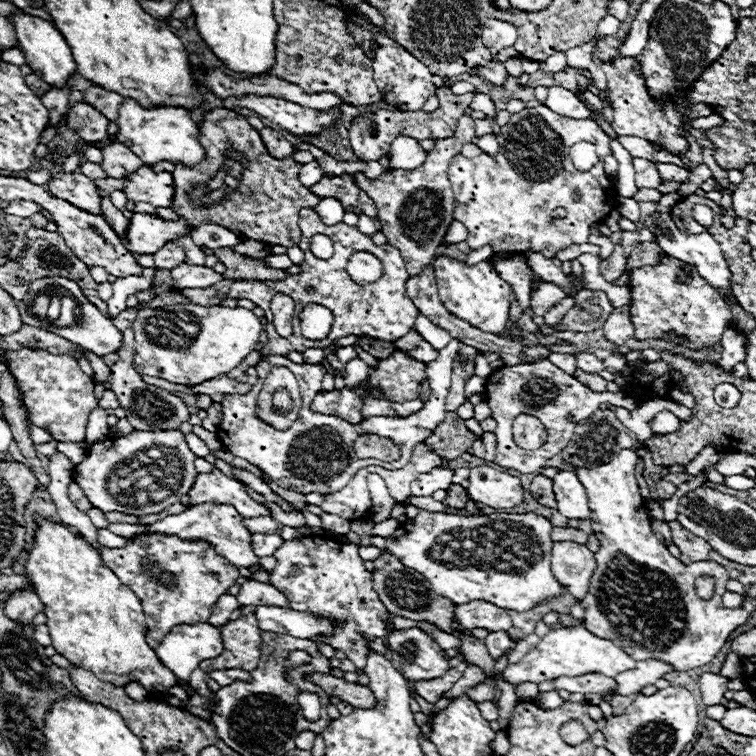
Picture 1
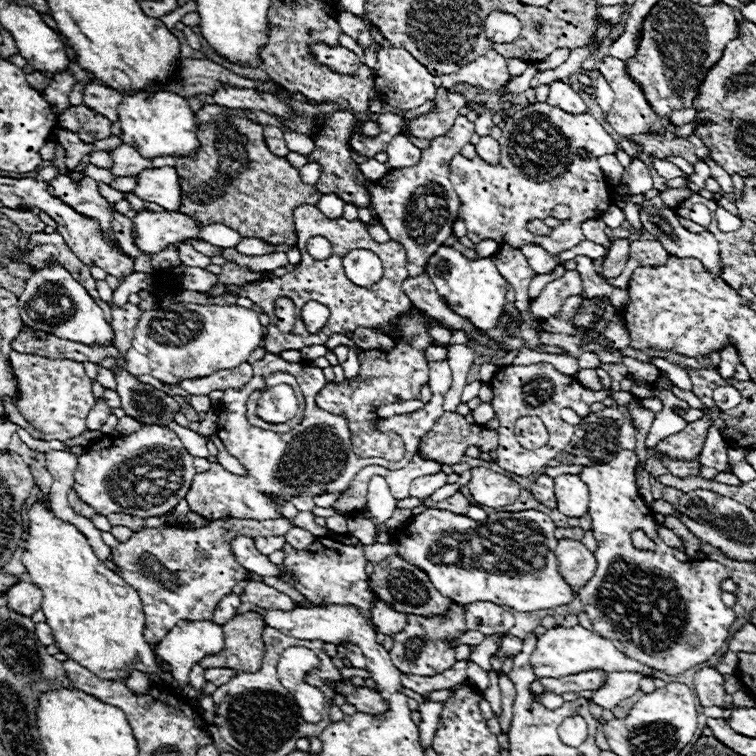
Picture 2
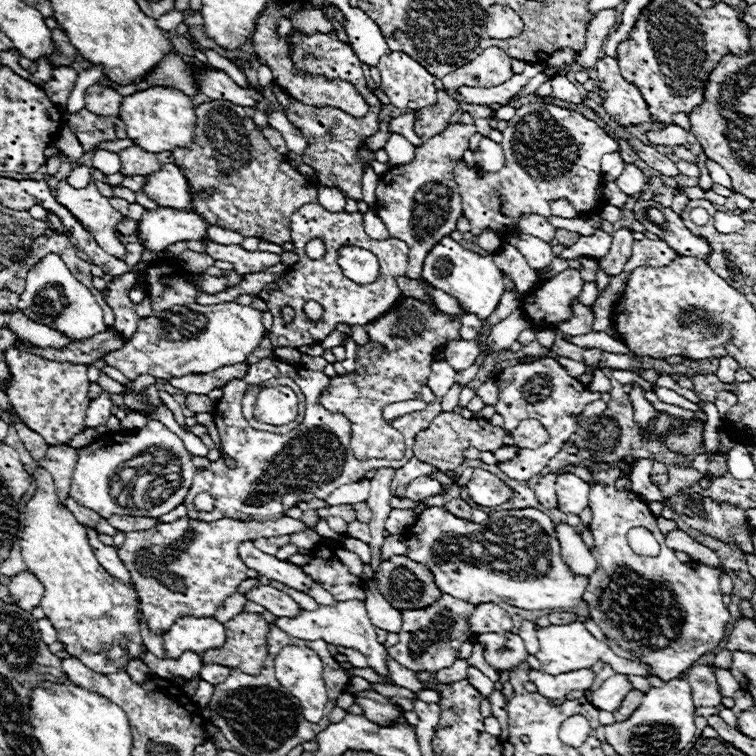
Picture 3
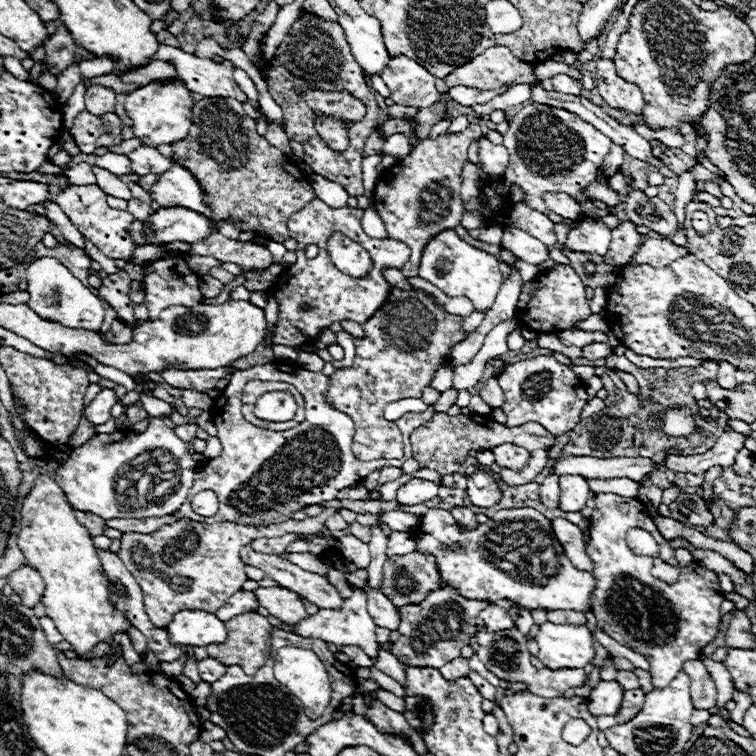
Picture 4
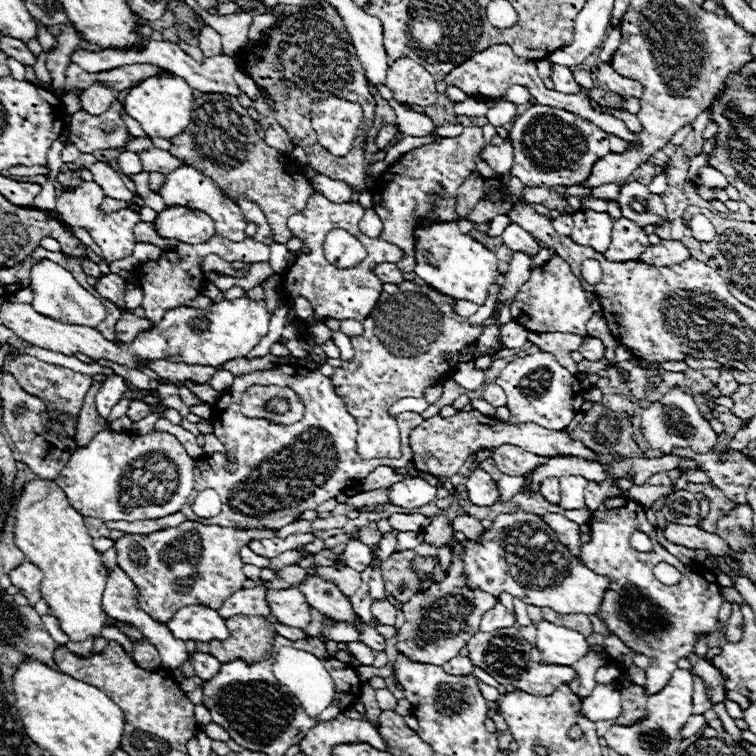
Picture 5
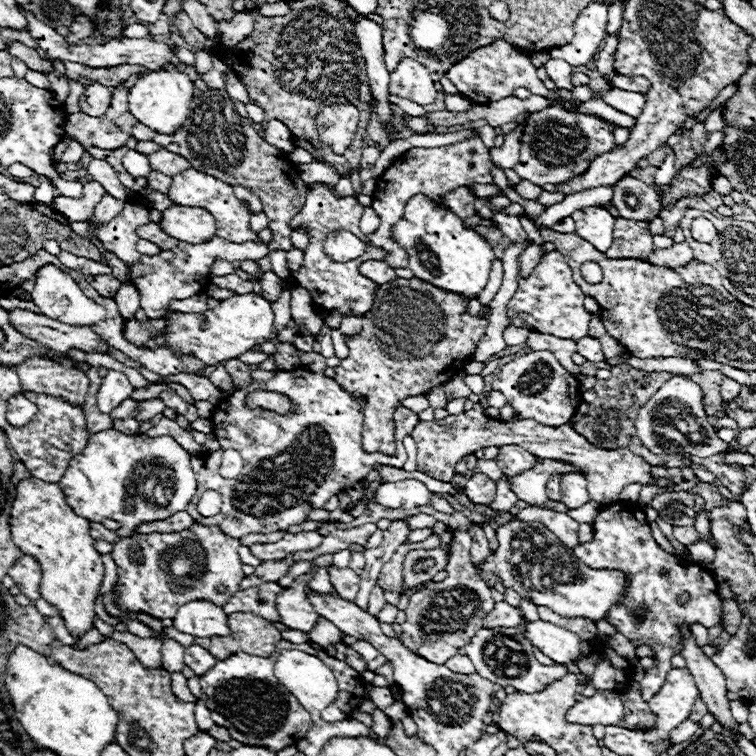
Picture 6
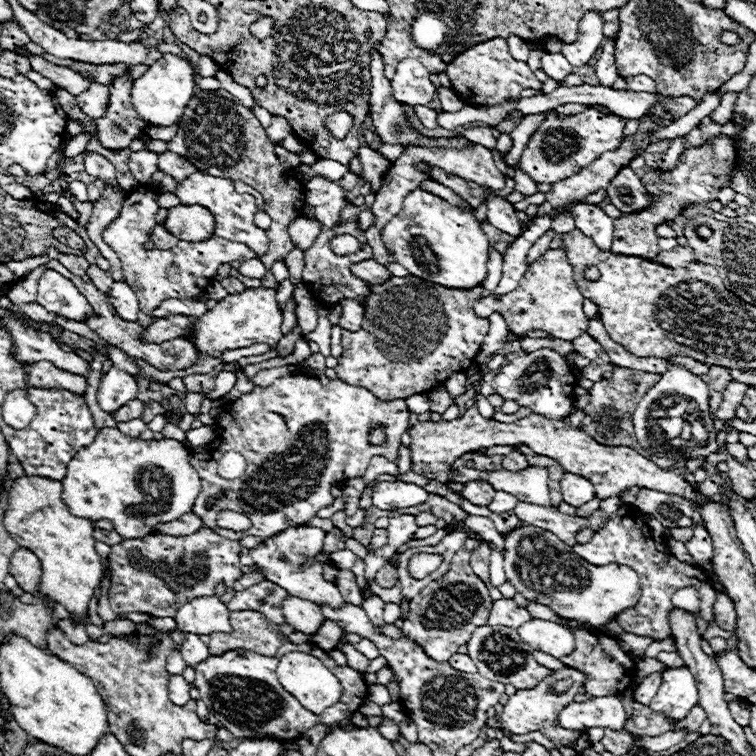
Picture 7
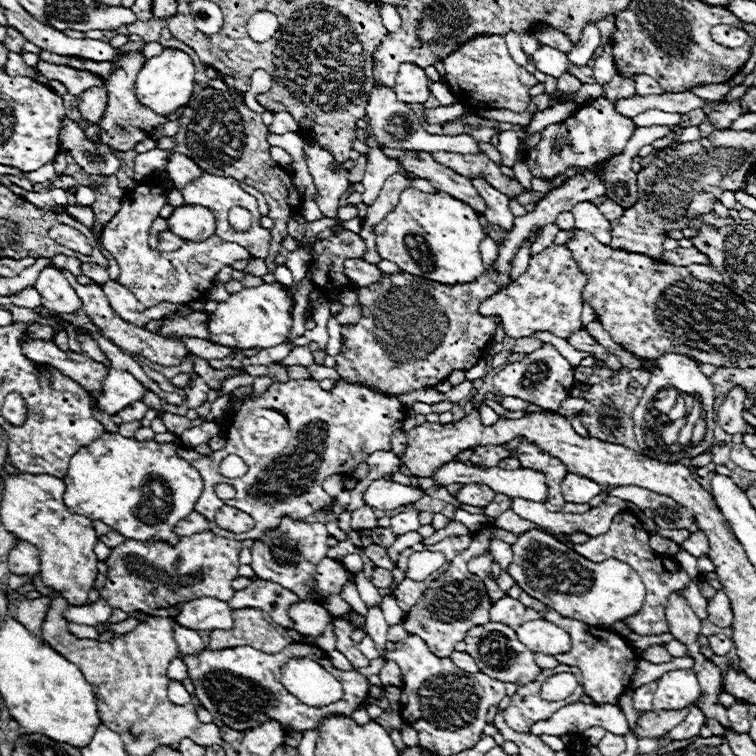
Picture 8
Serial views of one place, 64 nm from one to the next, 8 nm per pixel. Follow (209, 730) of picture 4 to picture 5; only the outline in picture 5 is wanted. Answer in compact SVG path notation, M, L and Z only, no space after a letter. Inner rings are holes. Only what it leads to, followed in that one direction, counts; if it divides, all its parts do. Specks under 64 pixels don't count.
M210 722L210 724L202 726L200 730L202 730L210 740L220 740L220 742L228 742L228 740L230 740L228 732L224 732L224 728L220 728L220 726L218 726L218 724L214 724L214 722Z

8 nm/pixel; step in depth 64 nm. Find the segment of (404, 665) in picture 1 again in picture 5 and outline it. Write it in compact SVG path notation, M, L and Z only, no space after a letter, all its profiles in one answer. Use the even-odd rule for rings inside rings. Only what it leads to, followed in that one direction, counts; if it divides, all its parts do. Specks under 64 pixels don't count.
M456 550L454 562L440 584L430 586L426 592L414 596L402 606L406 620L398 630L396 648L412 662L444 666L448 660L458 656L460 650L468 644L468 640L478 632L480 616L498 602L486 592L472 592L466 588L462 578L462 562L458 560L458 554L460 552Z

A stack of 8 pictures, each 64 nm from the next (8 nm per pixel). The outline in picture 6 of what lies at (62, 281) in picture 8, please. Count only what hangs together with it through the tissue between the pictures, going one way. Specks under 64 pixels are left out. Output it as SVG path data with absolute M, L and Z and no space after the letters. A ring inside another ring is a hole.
M46 264L46 266L38 268L36 284L34 284L34 290L32 290L32 302L40 308L40 312L44 316L52 316L54 320L60 320L64 324L92 326L92 324L102 322L106 318L106 310L100 304L96 304L92 298L88 298L70 274L62 272L54 264Z

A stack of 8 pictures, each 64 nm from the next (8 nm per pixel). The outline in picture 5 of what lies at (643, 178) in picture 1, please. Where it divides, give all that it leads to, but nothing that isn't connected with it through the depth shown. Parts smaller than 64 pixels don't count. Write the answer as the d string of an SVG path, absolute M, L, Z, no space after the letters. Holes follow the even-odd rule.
M604 184L604 186L598 186L594 188L594 194L592 198L602 198L602 200L616 200L616 196L620 194L620 184Z

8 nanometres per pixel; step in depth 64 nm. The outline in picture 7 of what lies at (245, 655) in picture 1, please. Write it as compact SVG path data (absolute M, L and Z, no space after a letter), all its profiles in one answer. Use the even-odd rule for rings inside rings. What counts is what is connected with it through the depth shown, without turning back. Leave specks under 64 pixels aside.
M230 612L230 634L210 634L210 652L220 656L222 652L230 652L236 648L260 652L264 656L274 656L276 650L288 642L284 634L278 632L274 624L270 624L260 612Z

